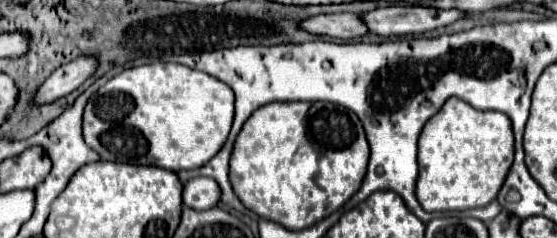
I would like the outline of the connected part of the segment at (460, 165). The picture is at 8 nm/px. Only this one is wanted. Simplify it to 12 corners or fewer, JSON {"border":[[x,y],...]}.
{"border":[[451,97],[419,137],[425,211],[489,205],[511,119]]}

